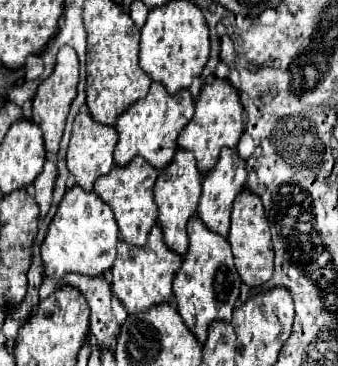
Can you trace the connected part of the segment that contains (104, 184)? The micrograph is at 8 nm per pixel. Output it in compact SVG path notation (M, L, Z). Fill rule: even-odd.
M135 159L127 169L115 167L111 173L107 173L107 177L99 177L99 181L95 181L93 191L115 211L115 219L121 227L123 239L137 247L145 245L151 227L157 223L157 205L153 201L153 187L157 175L159 171L155 171L153 165L143 159Z

